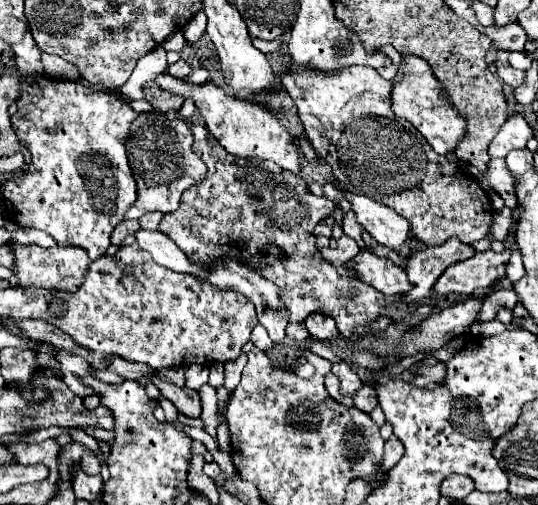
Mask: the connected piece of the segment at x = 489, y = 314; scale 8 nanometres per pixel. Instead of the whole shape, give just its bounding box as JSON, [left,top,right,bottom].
[480,289,518,321]

